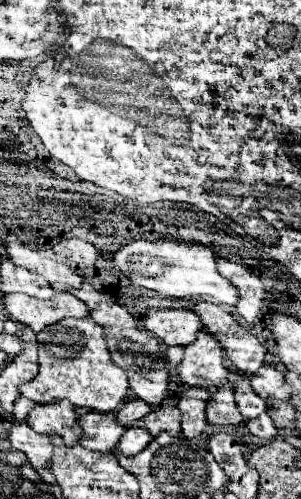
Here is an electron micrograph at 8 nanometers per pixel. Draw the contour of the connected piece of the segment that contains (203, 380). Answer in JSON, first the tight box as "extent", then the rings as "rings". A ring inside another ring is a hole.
{"extent":[177,332,229,386],"rings":[[[199,332],[197,340],[185,346],[183,362],[177,366],[183,384],[189,386],[219,386],[229,378],[229,370],[223,366],[223,348],[213,334]]]}

